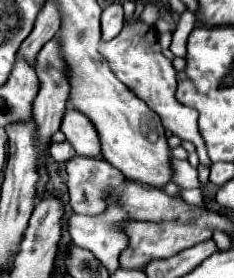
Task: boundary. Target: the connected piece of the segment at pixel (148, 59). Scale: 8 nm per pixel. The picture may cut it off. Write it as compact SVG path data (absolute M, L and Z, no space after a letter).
M136 19L136 21L128 23L116 39L112 39L108 43L100 43L100 53L108 61L112 73L118 75L118 79L136 97L140 97L152 111L156 111L160 115L164 129L178 135L180 139L192 141L196 145L200 163L212 165L208 159L208 153L206 153L204 139L198 131L198 111L176 101L176 69L172 67L172 61L162 55L156 29L152 25L146 25L144 21Z

